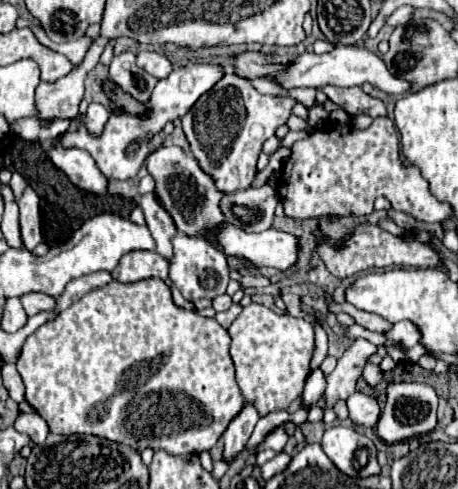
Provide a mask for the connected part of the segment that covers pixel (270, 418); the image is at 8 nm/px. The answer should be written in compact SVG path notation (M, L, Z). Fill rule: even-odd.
M303 408L297 410L295 414L287 414L285 410L279 410L279 412L269 412L269 414L261 416L261 420L255 424L255 428L253 428L253 432L251 432L251 436L249 436L247 444L245 444L245 450L251 450L251 448L255 448L257 444L261 444L263 438L265 438L273 428L281 426L285 420L293 420L295 426L299 426L299 422L303 422Z

